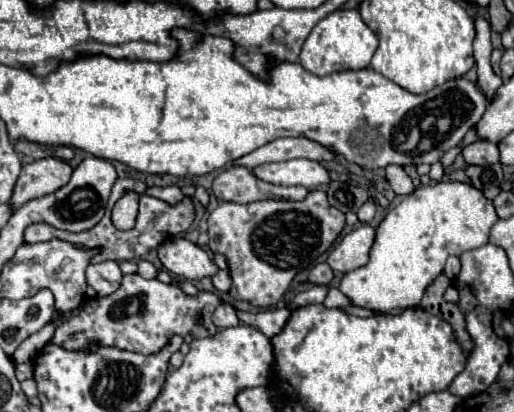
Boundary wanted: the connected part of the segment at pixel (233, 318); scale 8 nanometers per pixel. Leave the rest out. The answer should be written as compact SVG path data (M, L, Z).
M221 304L215 308L213 312L213 324L217 328L229 328L229 326L237 326L239 318L235 314L235 308L231 304Z

